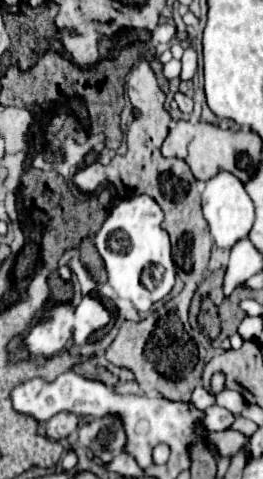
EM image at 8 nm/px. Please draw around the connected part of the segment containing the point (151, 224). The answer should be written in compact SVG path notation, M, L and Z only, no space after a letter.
M136 196L122 200L110 212L108 220L96 234L96 248L106 264L108 282L112 290L130 300L140 312L148 312L154 302L170 294L176 278L174 260L170 252L168 232L162 228L162 210L150 196Z

